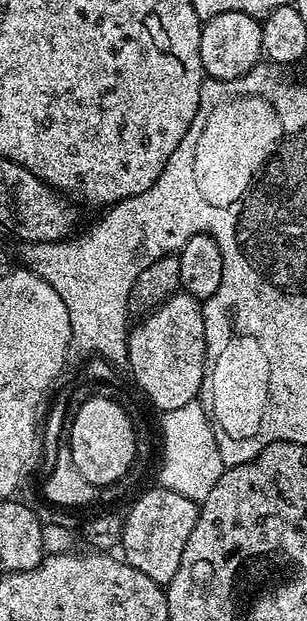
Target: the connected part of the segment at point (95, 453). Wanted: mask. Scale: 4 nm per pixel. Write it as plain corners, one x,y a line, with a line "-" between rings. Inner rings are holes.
99,395
87,400
79,413
71,416
70,423
73,424
67,428
67,434
71,441
71,458
93,487
109,487
132,469
133,461
138,458
139,431
115,400

